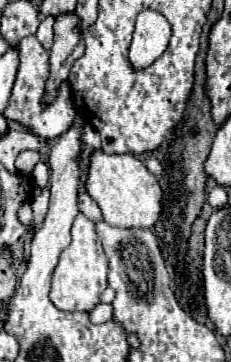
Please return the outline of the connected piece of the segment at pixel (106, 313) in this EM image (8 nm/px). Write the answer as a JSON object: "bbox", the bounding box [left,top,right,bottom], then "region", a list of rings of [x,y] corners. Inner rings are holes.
{"bbox":[90,305,112,323],"region":[[[96,305],[92,311],[90,311],[90,321],[92,323],[106,323],[112,319],[112,307],[110,305]]]}

